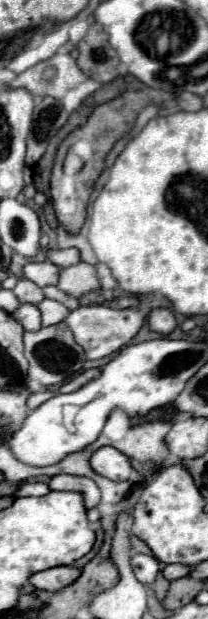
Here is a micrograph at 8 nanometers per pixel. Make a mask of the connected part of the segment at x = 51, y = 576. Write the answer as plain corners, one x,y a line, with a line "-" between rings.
55,566
55,568
35,572
33,576
29,576
29,584
33,584
39,590
57,592
57,590
69,586
79,574
81,574
81,570
77,570
73,566

